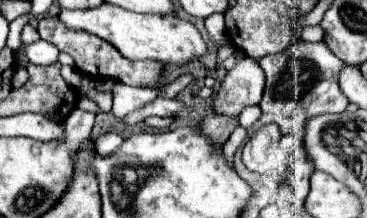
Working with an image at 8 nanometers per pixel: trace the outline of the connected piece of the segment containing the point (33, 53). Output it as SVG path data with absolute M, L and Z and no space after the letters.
M37 40L35 44L25 46L23 50L25 50L29 62L37 64L37 66L51 66L59 58L59 50L55 46L51 46L51 42L45 42L45 40Z

